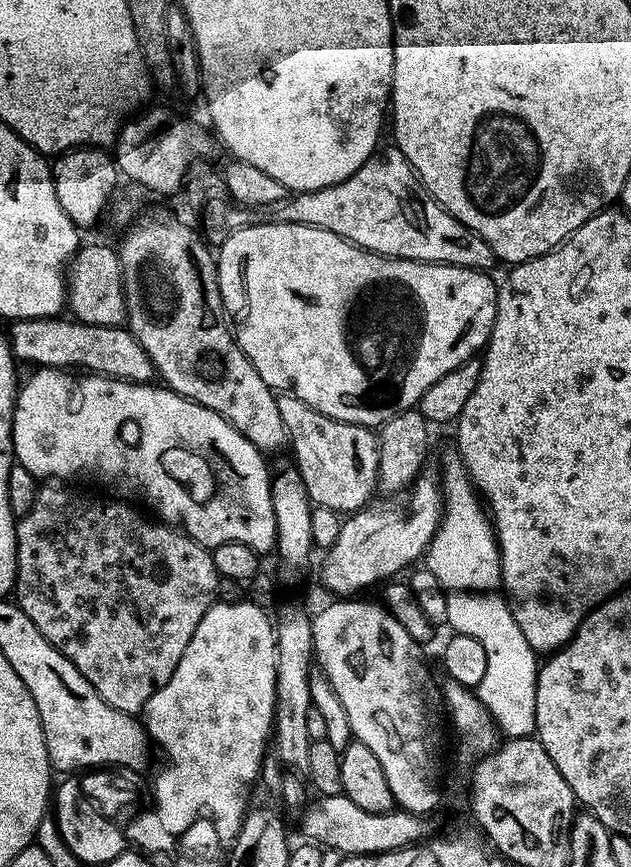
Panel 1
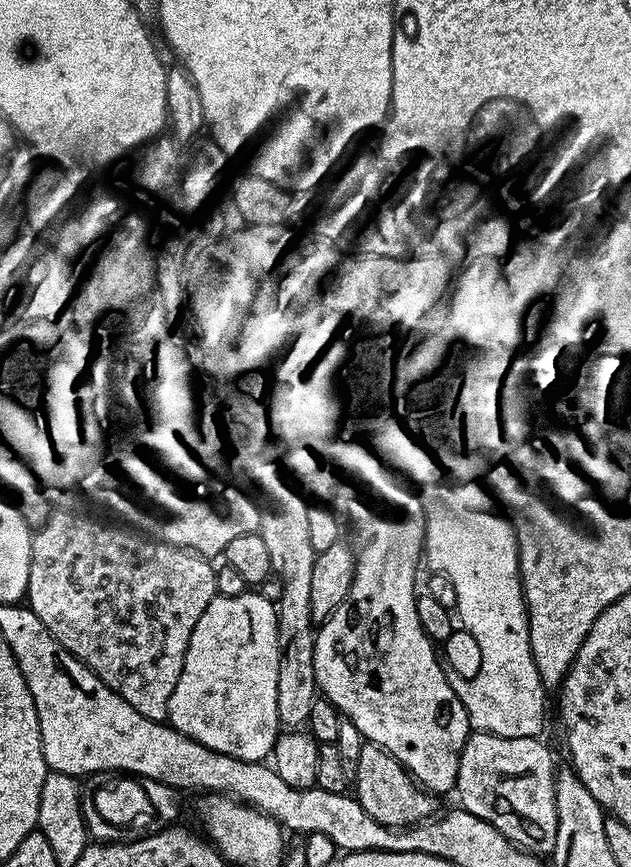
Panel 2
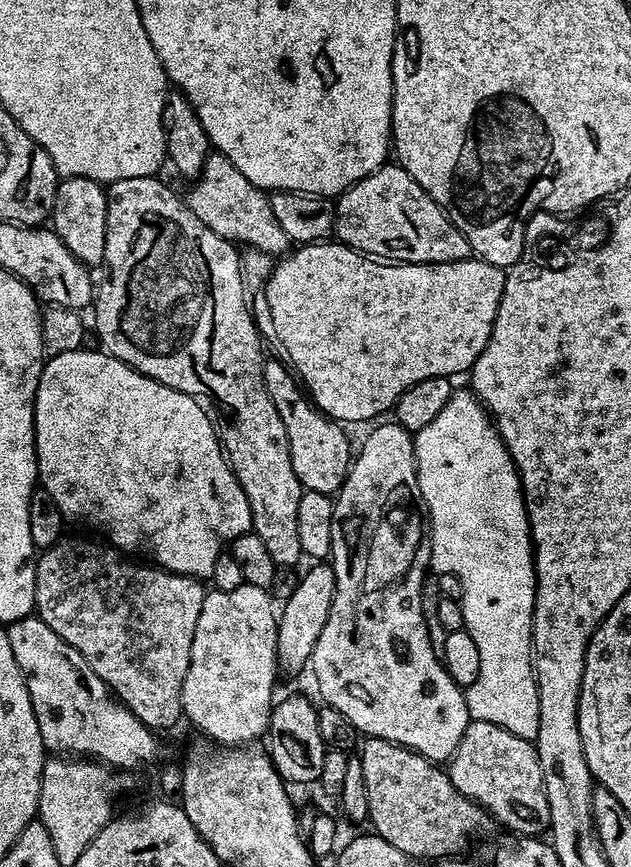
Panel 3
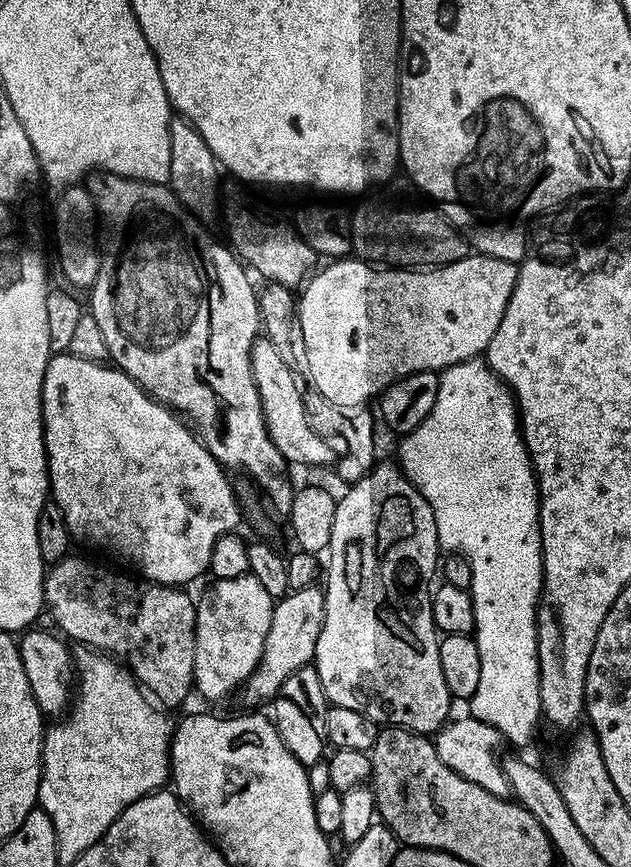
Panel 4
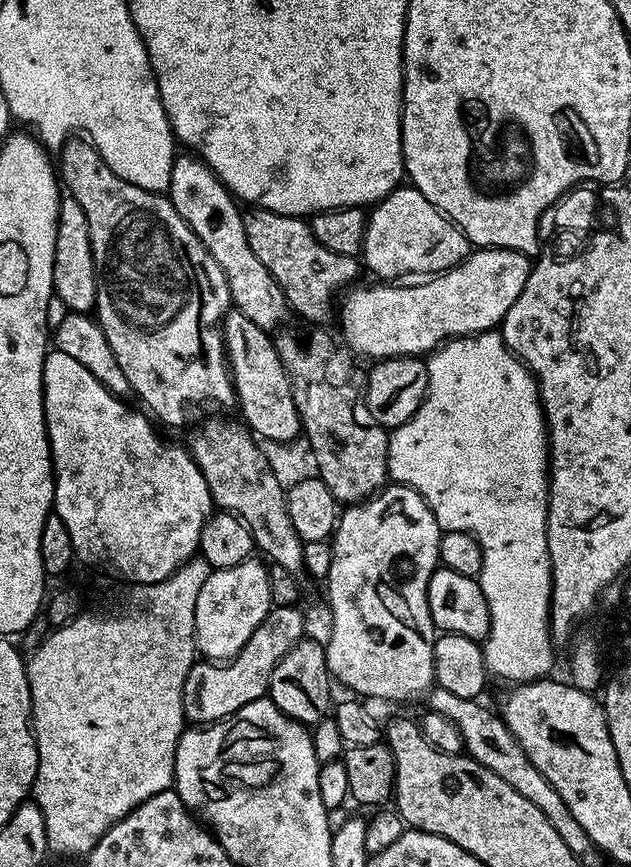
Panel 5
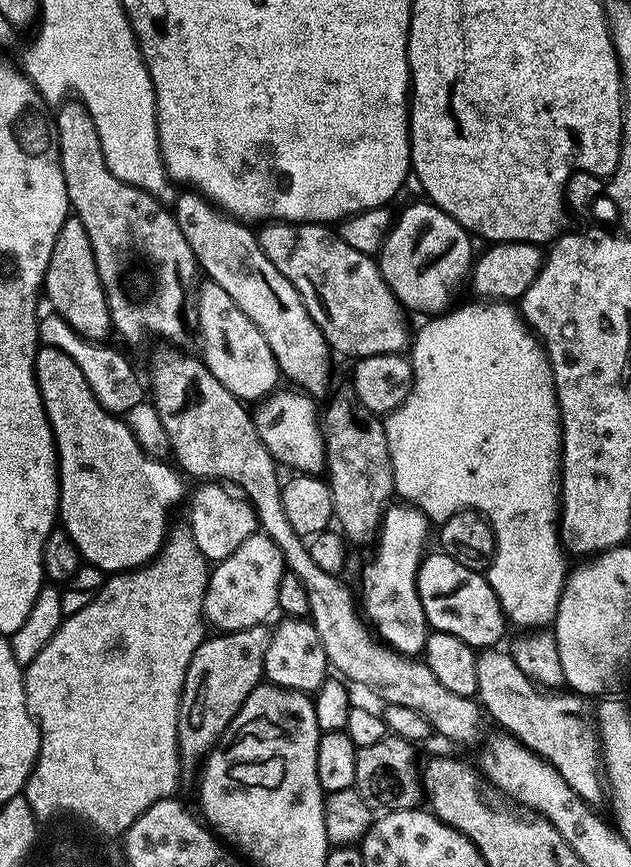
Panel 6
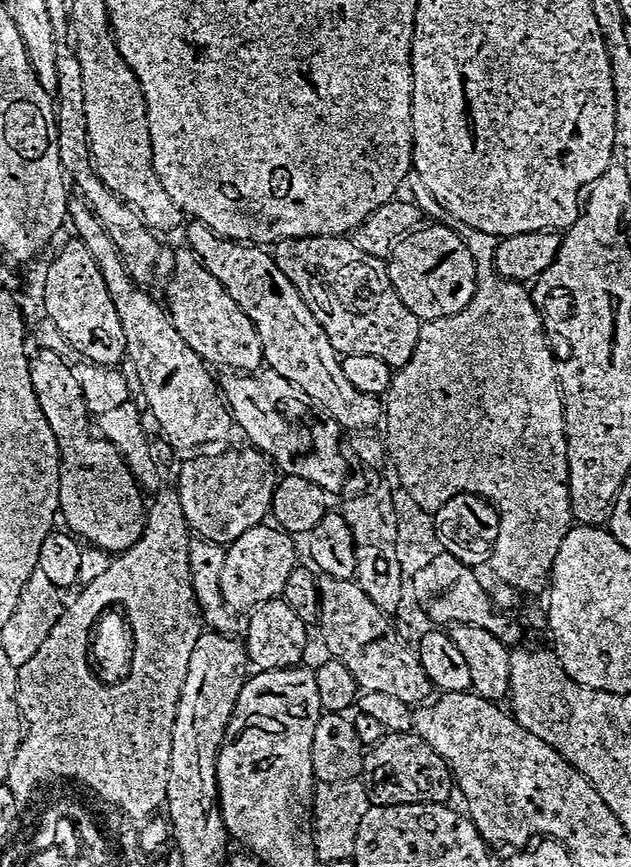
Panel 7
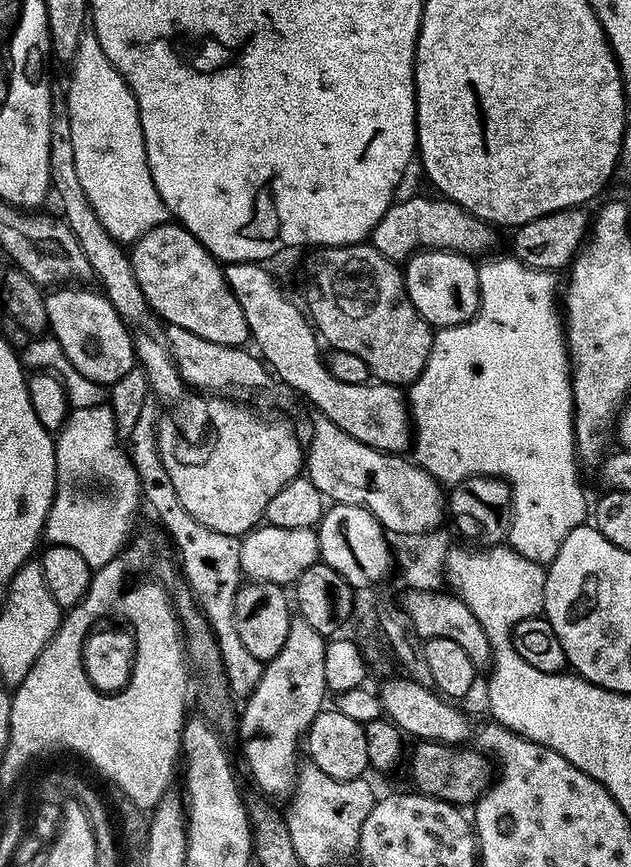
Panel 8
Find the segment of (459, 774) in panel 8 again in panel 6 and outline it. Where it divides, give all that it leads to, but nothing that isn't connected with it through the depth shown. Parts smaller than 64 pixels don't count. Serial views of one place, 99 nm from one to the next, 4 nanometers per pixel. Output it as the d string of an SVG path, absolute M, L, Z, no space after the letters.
M391 734L374 742L374 746L356 749L354 787L369 808L397 812L400 808L415 808L421 803L422 772L418 764L416 768L415 762L412 761L412 752L414 746L409 740Z

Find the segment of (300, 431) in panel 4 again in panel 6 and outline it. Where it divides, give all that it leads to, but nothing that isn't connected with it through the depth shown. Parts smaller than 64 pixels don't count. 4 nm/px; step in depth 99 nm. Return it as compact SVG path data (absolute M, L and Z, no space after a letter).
M211 282L201 286L196 300L196 324L200 327L200 344L204 347L203 362L230 394L245 402L259 402L277 391L279 384L276 383L282 380L282 373L266 338L262 338L262 330L238 310L234 298L230 298L222 286Z

